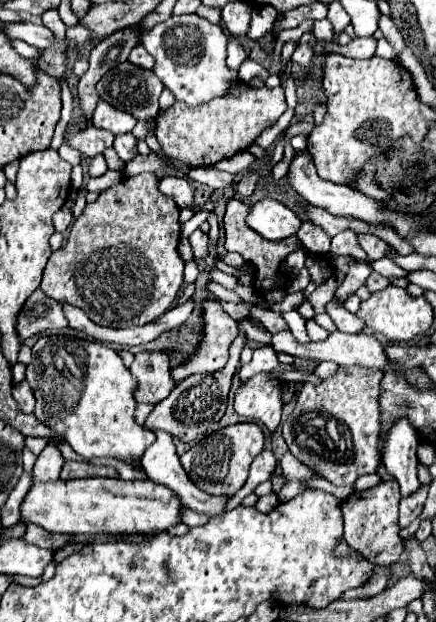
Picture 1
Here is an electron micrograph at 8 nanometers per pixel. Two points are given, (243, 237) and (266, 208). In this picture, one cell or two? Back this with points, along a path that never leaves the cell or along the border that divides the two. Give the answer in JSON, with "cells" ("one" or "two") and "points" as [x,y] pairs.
{"cells":"two","points":[[251,207],[246,221],[249,228],[260,233],[264,239],[277,241],[296,235]]}

